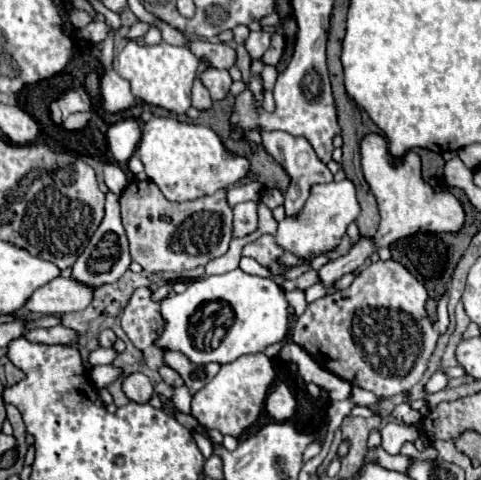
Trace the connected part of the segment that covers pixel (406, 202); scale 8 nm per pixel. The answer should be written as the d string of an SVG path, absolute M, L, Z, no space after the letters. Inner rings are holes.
M367 135L361 141L361 163L365 179L375 195L381 211L381 223L377 233L369 239L377 249L389 247L391 243L409 237L417 231L429 233L457 233L465 223L465 211L461 203L451 195L433 189L421 179L419 155L409 151L401 159L393 159L387 141L381 135Z

